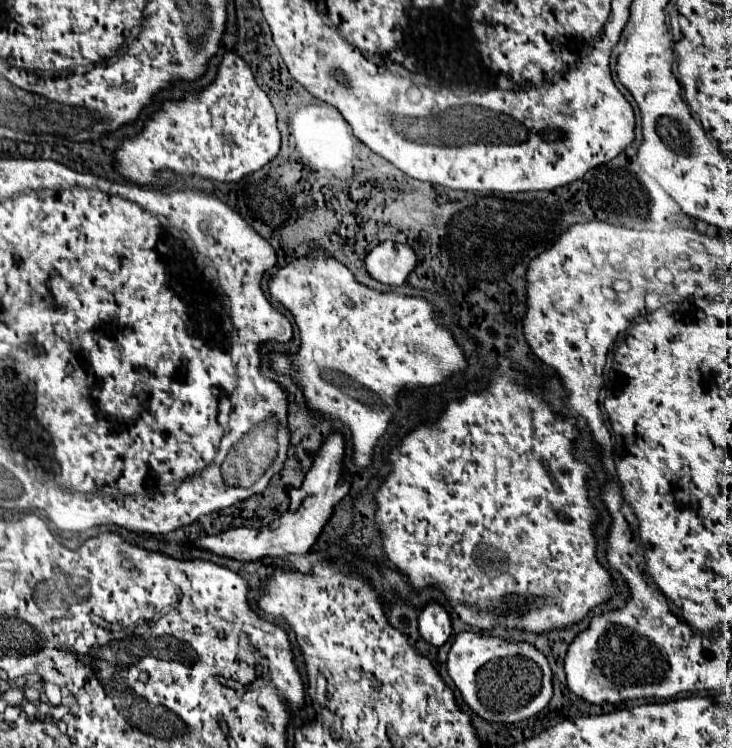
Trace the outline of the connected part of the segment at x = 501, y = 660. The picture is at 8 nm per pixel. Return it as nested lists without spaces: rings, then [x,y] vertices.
[[[462,632],[448,652],[446,668],[464,704],[490,724],[526,720],[546,708],[552,698],[552,672],[548,660],[530,644],[508,644],[500,638]]]

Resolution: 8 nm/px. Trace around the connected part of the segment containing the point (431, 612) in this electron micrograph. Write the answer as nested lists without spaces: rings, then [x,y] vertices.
[[[436,602],[428,604],[420,616],[418,616],[418,630],[420,636],[432,644],[432,646],[442,646],[450,634],[452,634],[452,624],[450,624],[450,614]]]

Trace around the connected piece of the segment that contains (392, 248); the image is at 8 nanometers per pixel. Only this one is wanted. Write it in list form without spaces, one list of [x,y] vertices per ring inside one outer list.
[[[382,242],[366,256],[368,274],[384,286],[400,286],[416,266],[416,254],[406,244]]]

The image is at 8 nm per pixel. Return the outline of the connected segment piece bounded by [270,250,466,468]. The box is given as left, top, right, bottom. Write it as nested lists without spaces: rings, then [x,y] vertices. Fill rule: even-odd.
[[[316,250],[316,256],[294,260],[280,268],[270,280],[270,294],[292,312],[302,338],[298,354],[272,354],[274,370],[292,376],[304,388],[308,406],[348,424],[354,442],[354,462],[360,468],[370,466],[372,450],[398,410],[396,400],[400,390],[440,384],[454,372],[466,368],[462,348],[454,342],[452,334],[440,326],[436,310],[426,300],[366,288],[354,280],[344,264],[324,250]]]

